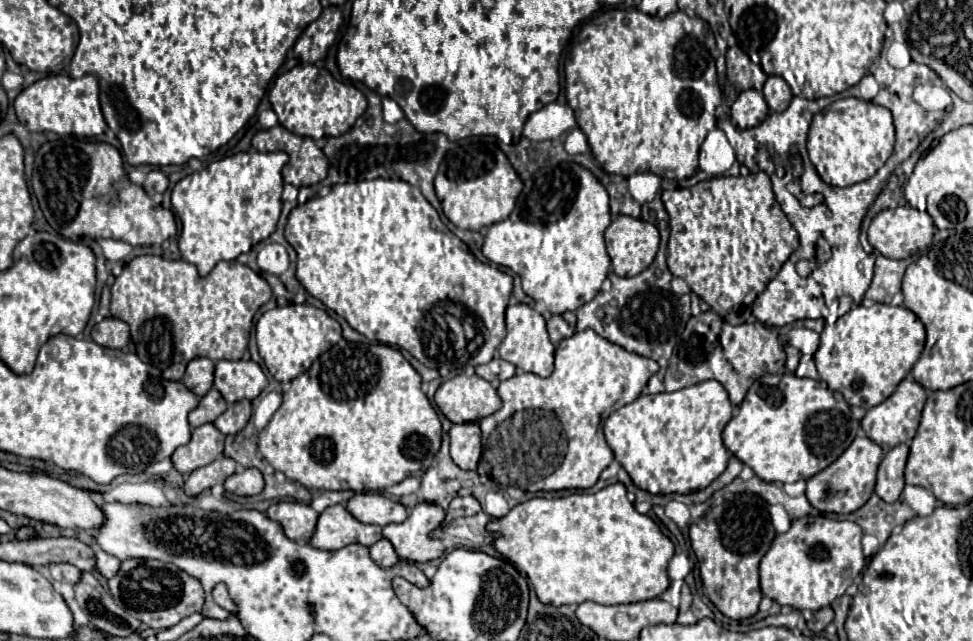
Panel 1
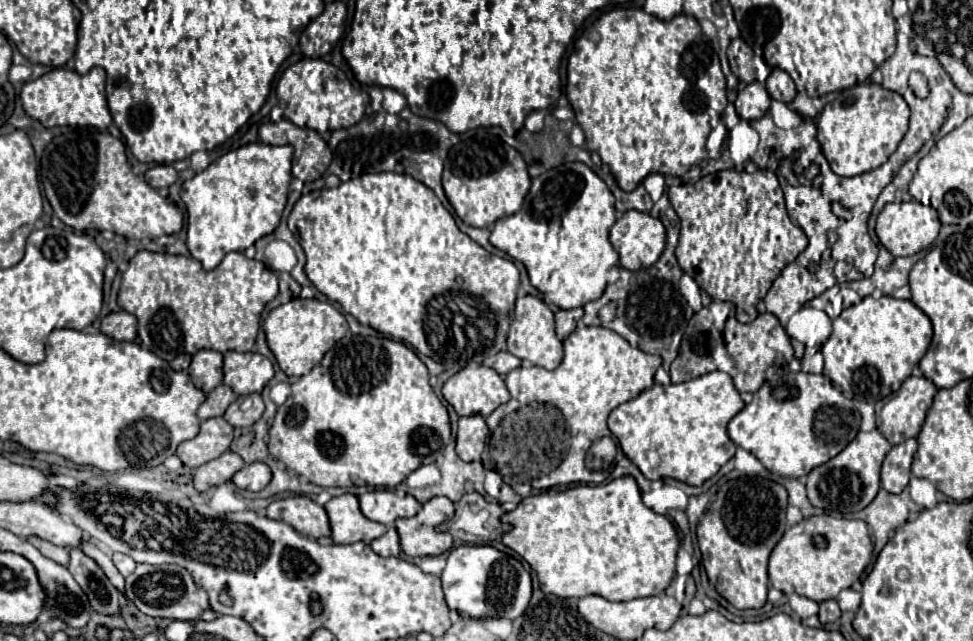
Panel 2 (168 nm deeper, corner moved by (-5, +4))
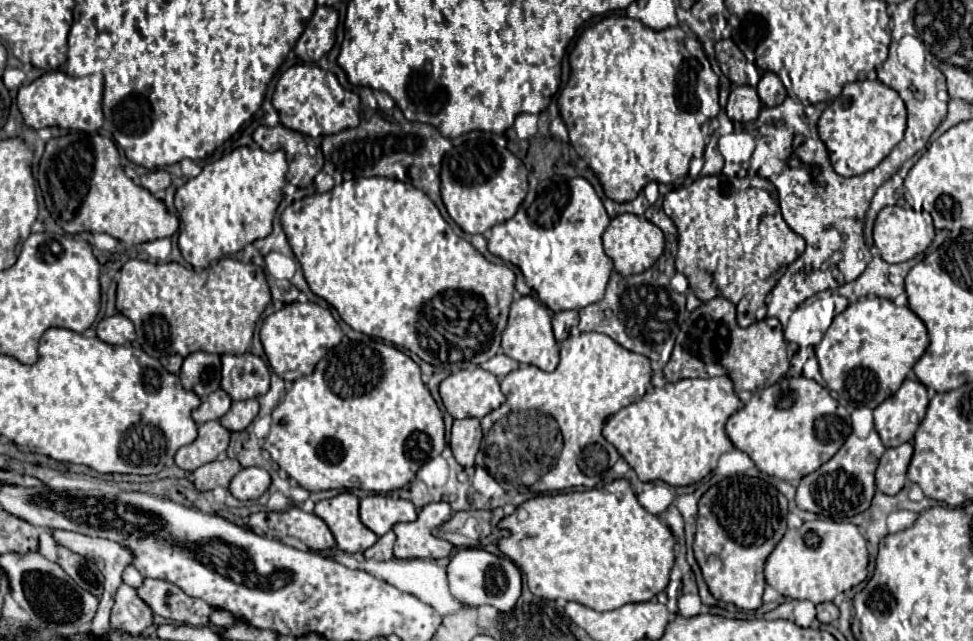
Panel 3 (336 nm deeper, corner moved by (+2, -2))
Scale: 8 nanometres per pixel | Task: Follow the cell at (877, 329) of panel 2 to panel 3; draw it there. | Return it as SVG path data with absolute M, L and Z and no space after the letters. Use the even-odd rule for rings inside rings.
M866 295L834 317L830 329L816 347L816 359L828 389L838 393L840 403L876 409L898 391L906 373L922 357L926 347L926 325L908 303L894 305L890 299Z

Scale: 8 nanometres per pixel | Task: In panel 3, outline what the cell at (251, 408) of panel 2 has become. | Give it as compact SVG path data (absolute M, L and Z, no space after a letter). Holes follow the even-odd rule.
M246 399L246 401L234 401L230 411L220 419L220 423L228 431L244 431L258 415L258 401Z

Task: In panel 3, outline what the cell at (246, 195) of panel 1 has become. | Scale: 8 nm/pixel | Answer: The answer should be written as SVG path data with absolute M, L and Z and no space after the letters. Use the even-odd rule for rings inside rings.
M238 147L232 153L220 157L218 161L208 163L198 177L188 179L182 187L178 187L174 205L180 215L178 247L182 251L182 257L194 269L206 269L212 261L238 253L248 243L268 237L272 233L274 213L282 199L282 187L286 185L286 171L288 171L288 163L286 163L286 153L282 149L276 153L268 153L258 147L256 149Z

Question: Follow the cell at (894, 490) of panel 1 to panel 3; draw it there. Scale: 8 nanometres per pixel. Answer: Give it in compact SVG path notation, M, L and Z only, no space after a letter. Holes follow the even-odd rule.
M912 443L886 449L876 471L876 487L886 495L896 495L906 485L906 471L912 459Z

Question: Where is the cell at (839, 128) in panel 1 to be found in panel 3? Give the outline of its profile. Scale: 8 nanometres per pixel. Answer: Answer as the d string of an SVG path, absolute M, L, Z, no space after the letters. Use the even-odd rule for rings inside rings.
M878 79L854 81L822 113L818 131L830 151L834 171L842 177L860 175L874 169L902 141L906 131L906 105L894 89Z

